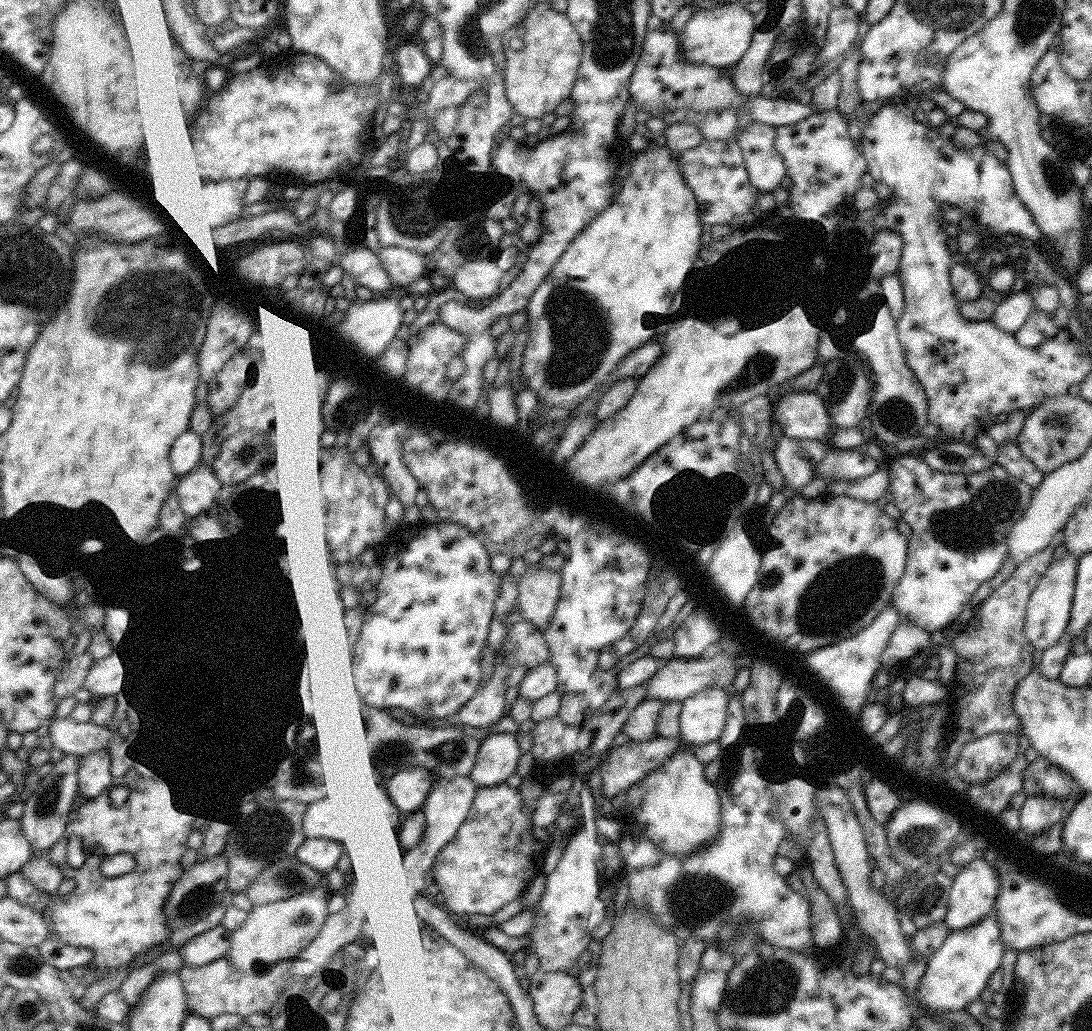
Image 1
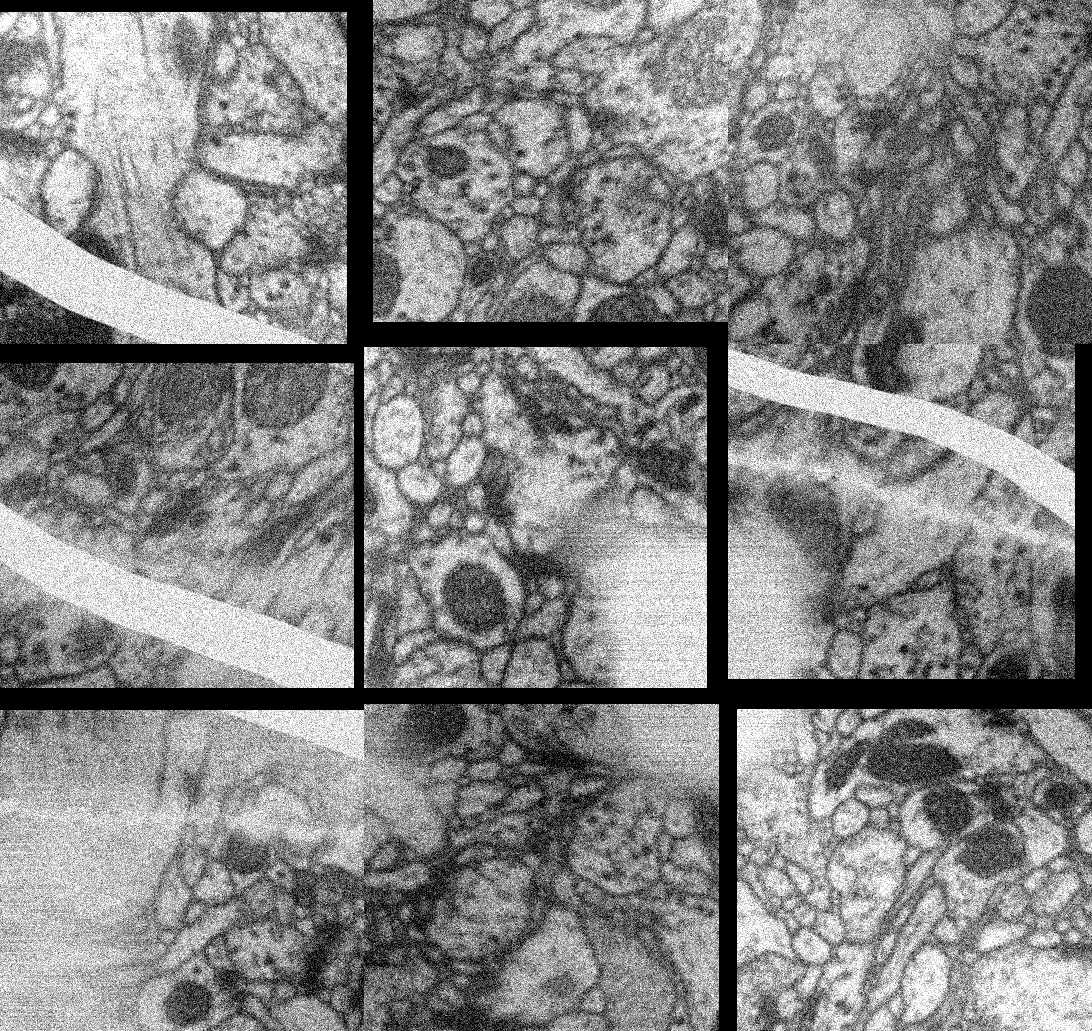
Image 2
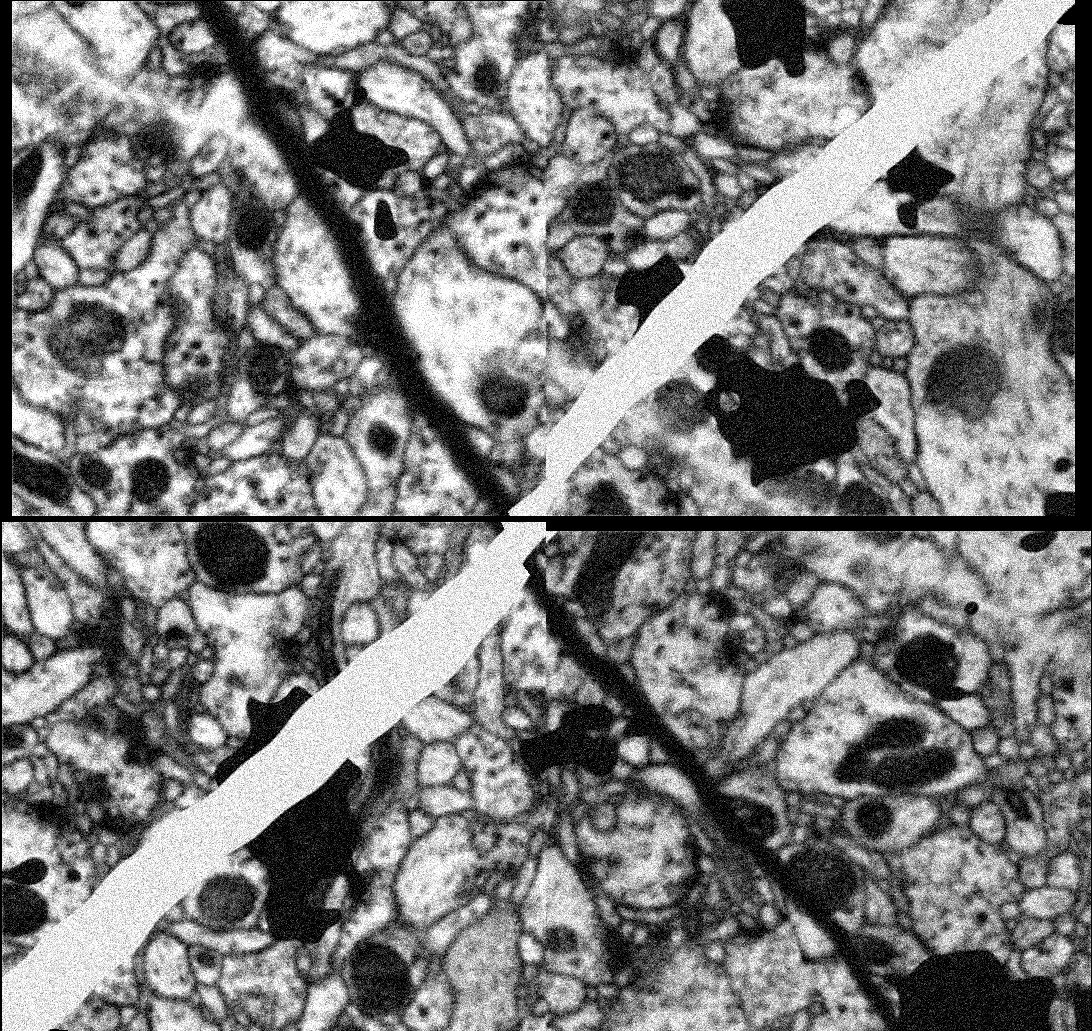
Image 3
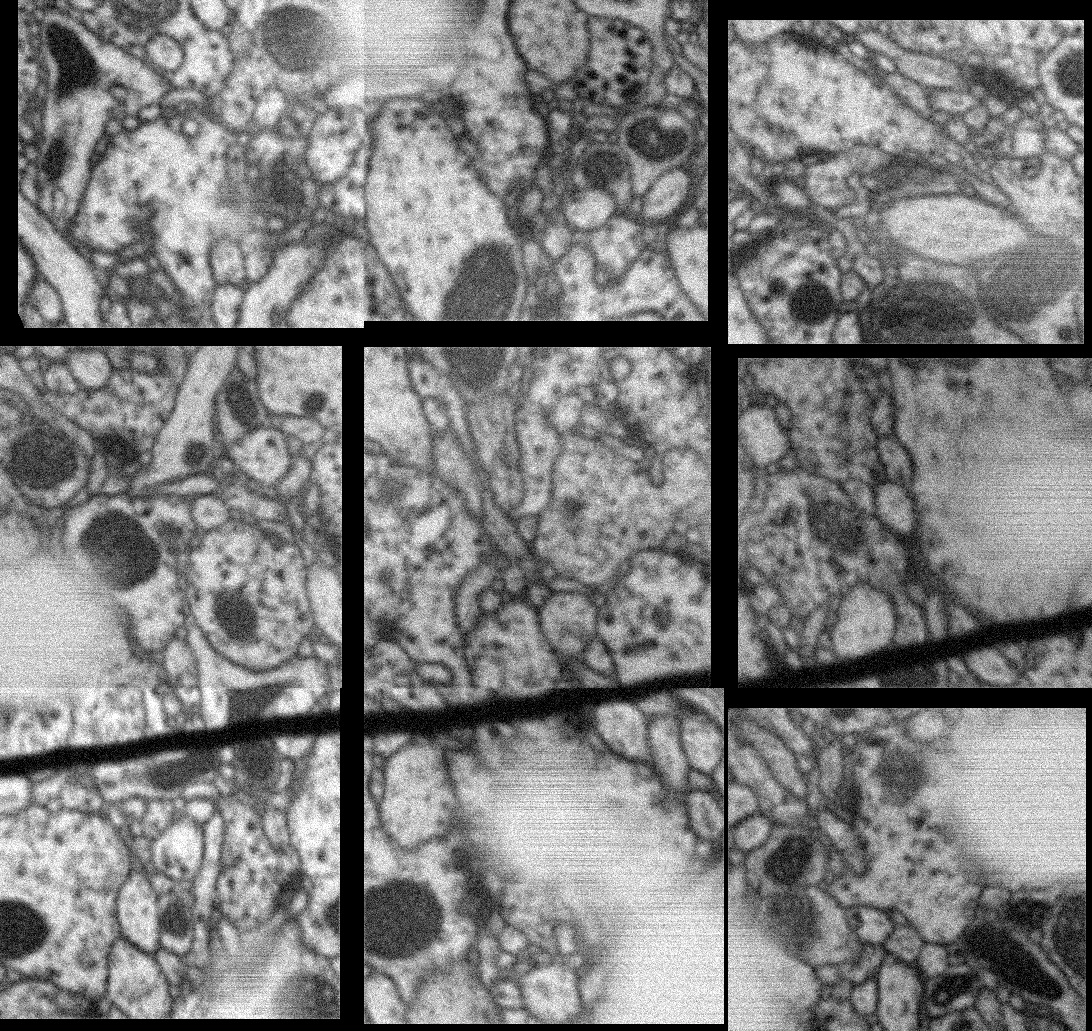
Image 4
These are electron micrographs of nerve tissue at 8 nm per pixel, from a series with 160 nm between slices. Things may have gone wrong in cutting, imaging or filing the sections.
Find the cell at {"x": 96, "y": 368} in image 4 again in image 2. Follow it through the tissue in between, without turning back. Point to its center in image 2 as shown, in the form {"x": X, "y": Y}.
{"x": 680, "y": 253}

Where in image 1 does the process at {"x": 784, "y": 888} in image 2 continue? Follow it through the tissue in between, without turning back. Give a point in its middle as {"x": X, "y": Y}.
{"x": 41, "y": 871}

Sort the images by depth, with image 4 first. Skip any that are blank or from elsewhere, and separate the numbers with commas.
4, 1, 3, 2

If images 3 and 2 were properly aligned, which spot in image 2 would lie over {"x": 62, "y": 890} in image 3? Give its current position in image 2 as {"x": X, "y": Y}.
{"x": 590, "y": 627}

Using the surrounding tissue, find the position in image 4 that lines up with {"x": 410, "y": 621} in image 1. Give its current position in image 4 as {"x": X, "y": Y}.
{"x": 702, "y": 654}

